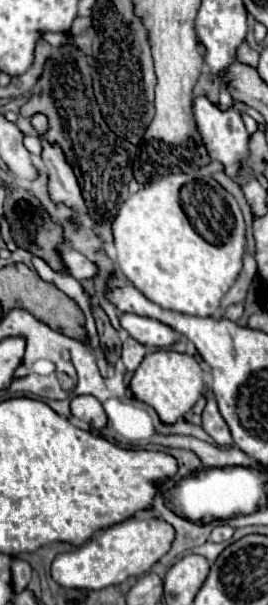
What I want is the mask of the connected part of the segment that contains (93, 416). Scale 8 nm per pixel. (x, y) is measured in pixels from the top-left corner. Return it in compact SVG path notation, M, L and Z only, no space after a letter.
M76 395L70 403L70 409L76 419L88 423L92 429L104 429L108 425L102 403L92 395Z

